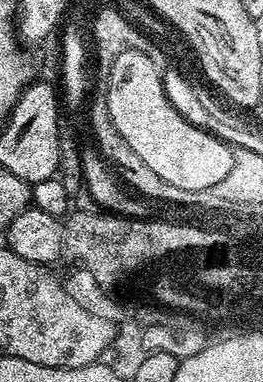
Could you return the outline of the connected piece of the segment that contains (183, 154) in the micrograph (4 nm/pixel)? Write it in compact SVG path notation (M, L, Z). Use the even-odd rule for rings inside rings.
M128 49L120 53L111 67L109 83L106 91L106 108L114 128L128 141L132 153L156 173L164 181L177 185L184 190L208 190L222 181L233 167L234 147L223 142L215 134L201 127L195 127L176 110L167 95L158 95L158 84L163 82L163 72L152 63L150 56L137 49Z

